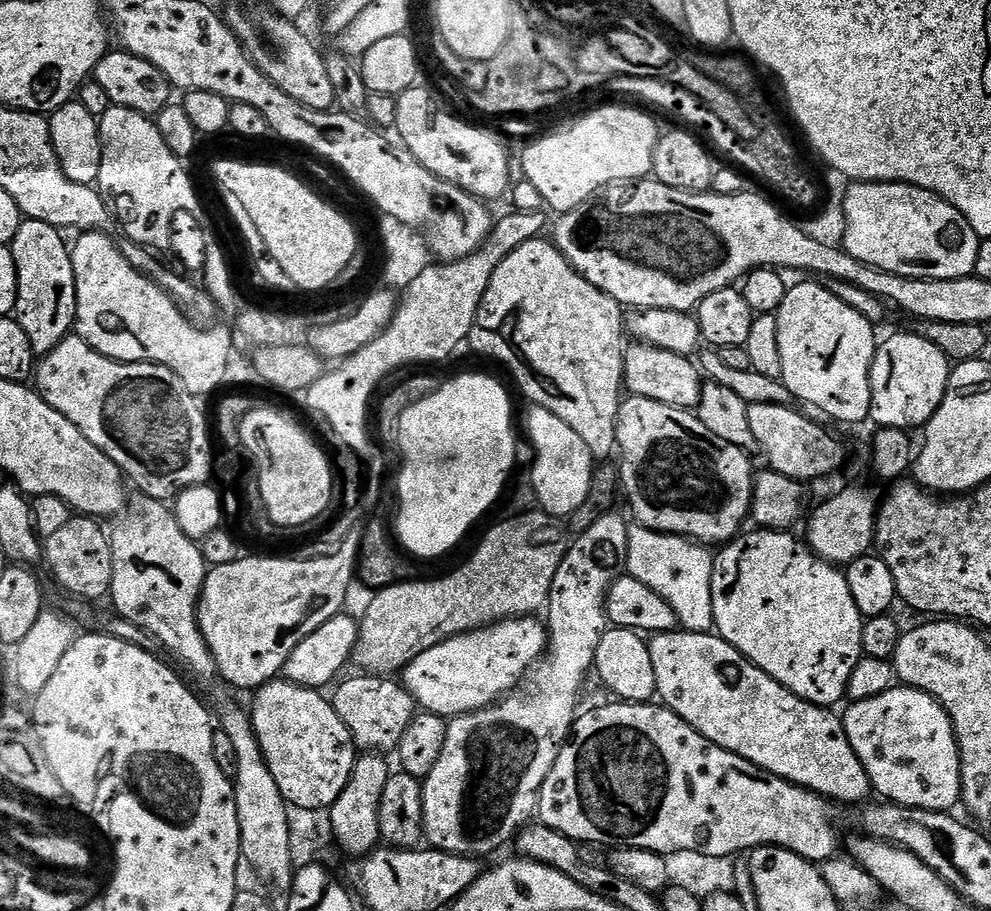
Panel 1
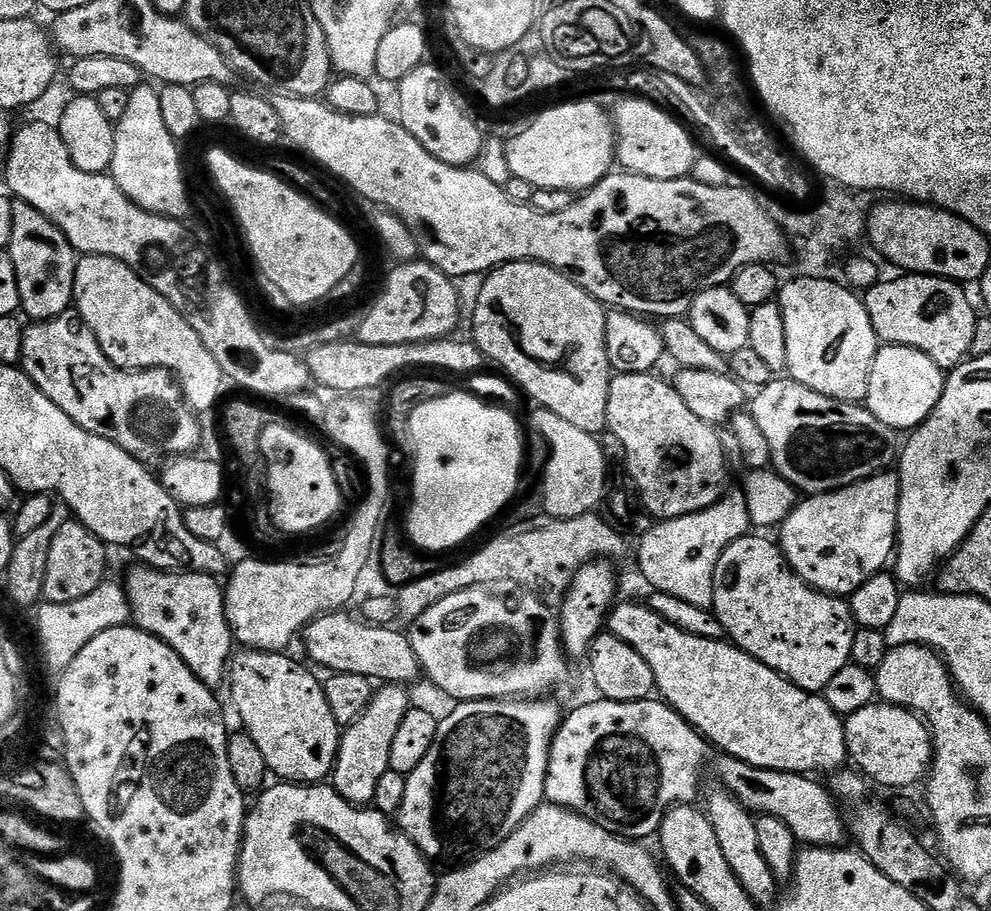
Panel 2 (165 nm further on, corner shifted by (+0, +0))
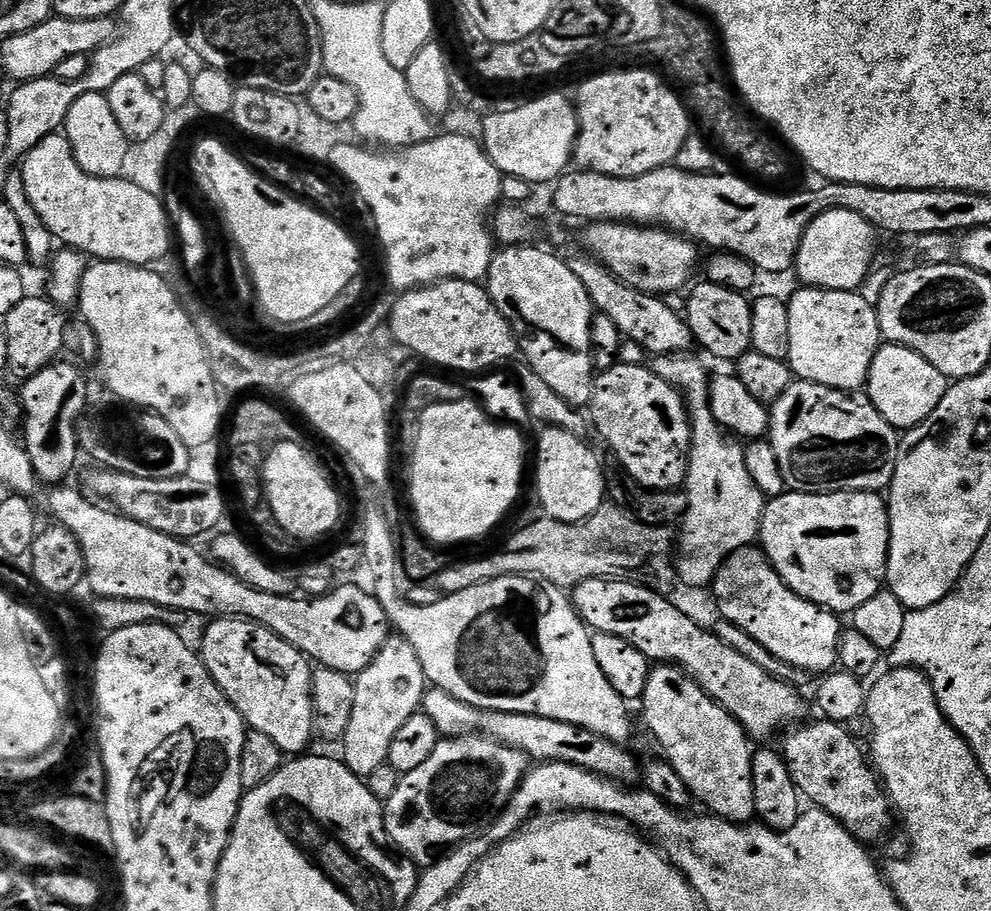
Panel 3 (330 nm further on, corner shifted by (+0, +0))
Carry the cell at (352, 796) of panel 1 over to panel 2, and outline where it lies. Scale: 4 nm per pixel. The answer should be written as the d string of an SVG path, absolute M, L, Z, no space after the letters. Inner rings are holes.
M403 685L379 687L363 715L341 733L332 785L336 792L354 805L366 806L372 803L379 779L390 770L391 743L394 742L399 723L412 706L407 692Z

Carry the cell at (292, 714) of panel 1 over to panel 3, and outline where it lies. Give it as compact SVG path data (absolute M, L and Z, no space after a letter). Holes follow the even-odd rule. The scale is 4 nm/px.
M216 618L211 621L212 624L204 632L204 637L198 643L198 655L203 660L208 673L214 678L217 686L226 694L226 698L238 710L238 714L244 719L245 725L251 731L258 734L267 734L269 738L276 743L285 754L304 754L309 751L308 743L314 740L314 733L316 731L316 715L314 714L314 706L312 705L312 673L314 671L313 665L310 663L307 656L303 652L299 652L293 644L288 644L279 636L274 634L266 626L255 624L252 620L242 620L239 618Z

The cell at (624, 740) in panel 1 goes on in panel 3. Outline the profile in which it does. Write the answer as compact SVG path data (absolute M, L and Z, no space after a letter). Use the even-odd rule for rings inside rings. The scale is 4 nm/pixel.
M429 687L424 695L422 712L423 715L431 718L441 737L444 738L473 734L491 736L492 739L506 746L525 752L536 762L573 764L625 786L635 785L638 780L638 764L636 768L635 758L624 749L627 747L623 743L607 740L605 736L574 726L570 722L558 722L554 718L542 718L530 714L491 712L485 708L475 708L446 694L446 690L434 687Z

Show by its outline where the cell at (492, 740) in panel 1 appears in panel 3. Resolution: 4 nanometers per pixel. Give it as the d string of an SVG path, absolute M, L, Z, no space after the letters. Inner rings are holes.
M473 734L441 738L438 746L434 746L434 754L430 754L430 758L426 758L418 770L410 770L401 775L398 790L394 790L392 797L383 805L384 828L388 831L389 841L416 862L424 859L427 861L431 848L448 850L459 846L464 841L479 836L500 815L514 793L520 789L520 783L529 771L530 758L525 752L506 746L491 736Z

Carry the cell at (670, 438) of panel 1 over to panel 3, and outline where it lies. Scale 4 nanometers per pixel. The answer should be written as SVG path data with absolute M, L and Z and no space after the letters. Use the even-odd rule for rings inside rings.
M617 362L611 368L603 369L592 385L590 411L595 431L596 428L600 431L601 438L620 459L619 467L627 475L633 476L639 484L647 488L670 490L680 488L687 481L688 454L692 450L692 425L688 419L686 401L673 384L663 380L651 367Z

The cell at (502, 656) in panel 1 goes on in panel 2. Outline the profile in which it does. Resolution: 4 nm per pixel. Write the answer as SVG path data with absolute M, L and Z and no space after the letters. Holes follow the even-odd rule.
M344 610L327 612L304 629L302 641L313 665L321 664L332 674L349 672L367 676L385 685L408 686L411 680L421 679L420 661L416 659L412 644L403 631L395 632L395 627L370 624L360 618L351 620L348 614Z

